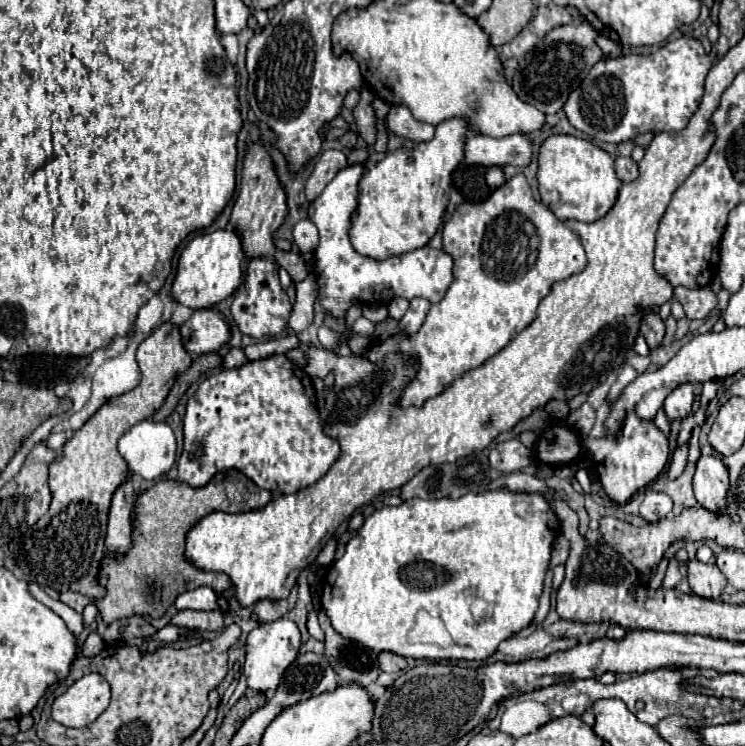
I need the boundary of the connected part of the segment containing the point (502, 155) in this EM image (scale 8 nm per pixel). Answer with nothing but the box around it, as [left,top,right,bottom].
[465,134,531,166]

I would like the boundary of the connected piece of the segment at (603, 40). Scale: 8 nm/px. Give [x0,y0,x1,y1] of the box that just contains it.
[597,36,621,58]

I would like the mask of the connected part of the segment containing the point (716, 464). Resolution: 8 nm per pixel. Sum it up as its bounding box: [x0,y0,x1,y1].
[695,456,729,512]

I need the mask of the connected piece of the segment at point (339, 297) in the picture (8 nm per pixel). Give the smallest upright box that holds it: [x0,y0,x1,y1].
[309,164,453,318]

